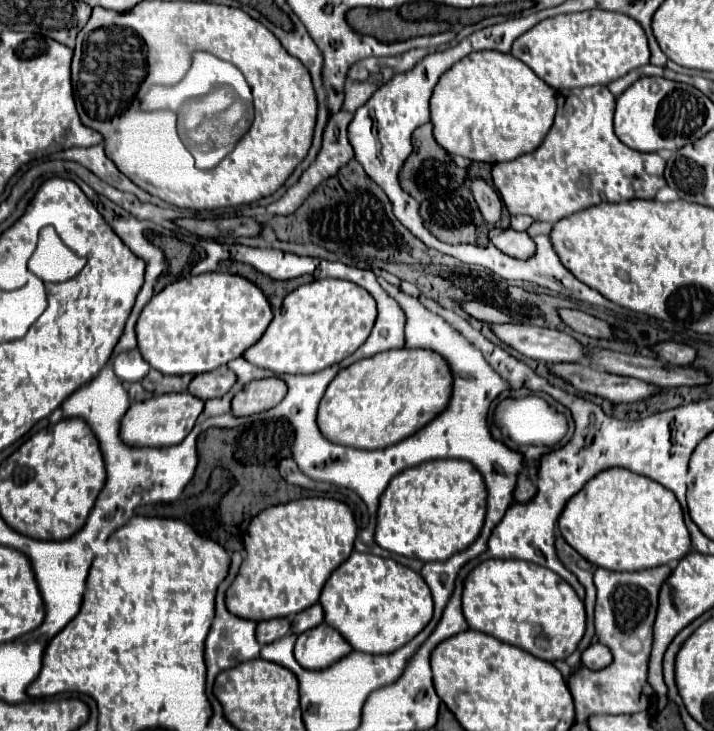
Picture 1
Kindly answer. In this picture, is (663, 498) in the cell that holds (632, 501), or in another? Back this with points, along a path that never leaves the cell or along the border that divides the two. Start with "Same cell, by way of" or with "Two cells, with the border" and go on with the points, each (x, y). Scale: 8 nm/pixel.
Same cell, by way of (667, 507)

